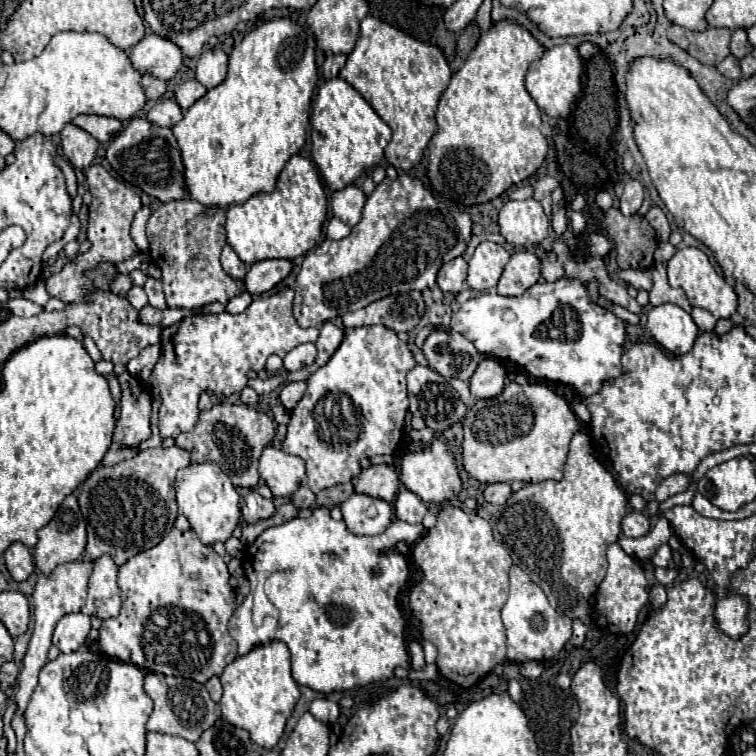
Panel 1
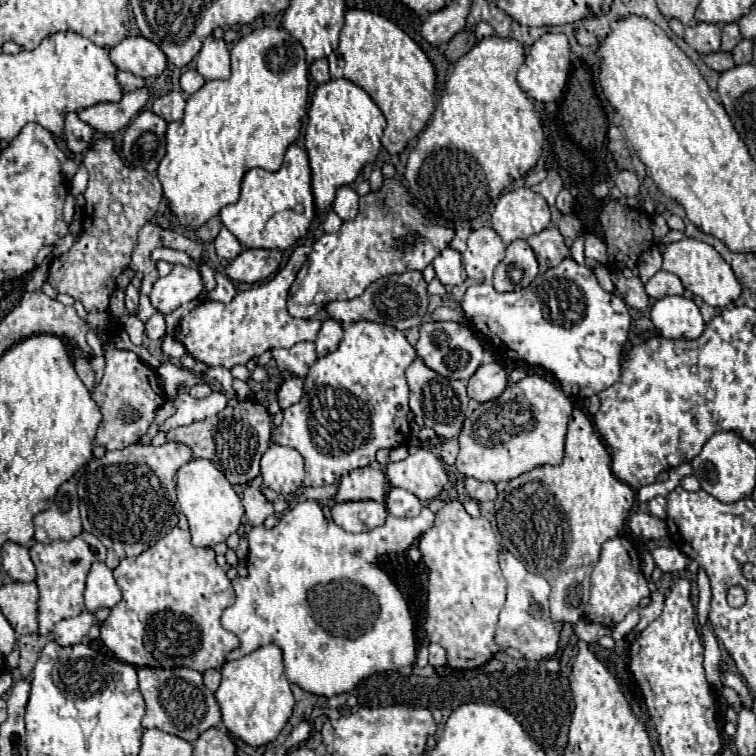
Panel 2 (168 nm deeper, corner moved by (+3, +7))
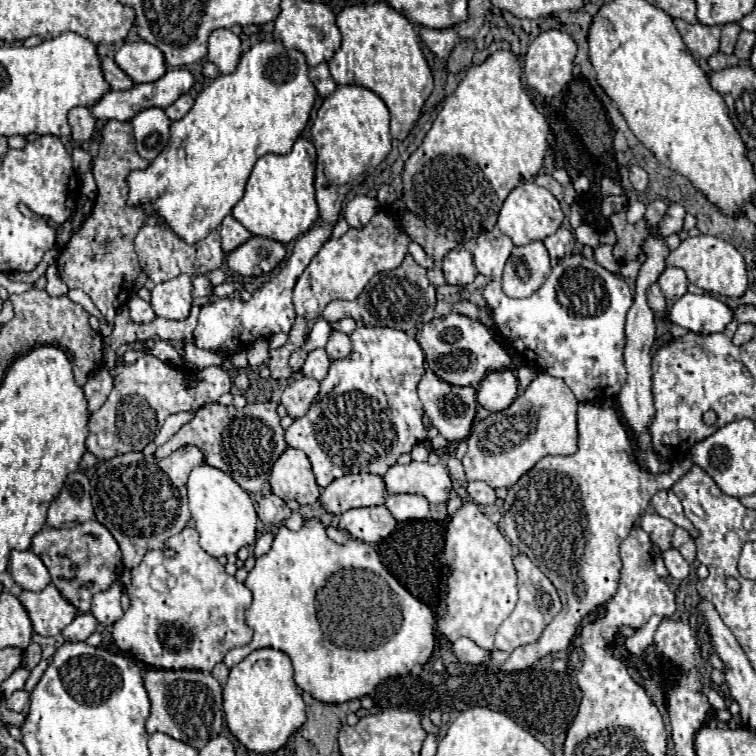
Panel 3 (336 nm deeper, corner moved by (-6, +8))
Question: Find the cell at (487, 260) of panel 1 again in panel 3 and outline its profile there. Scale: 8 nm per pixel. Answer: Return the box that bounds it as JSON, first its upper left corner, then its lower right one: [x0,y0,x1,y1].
[472,228,514,278]

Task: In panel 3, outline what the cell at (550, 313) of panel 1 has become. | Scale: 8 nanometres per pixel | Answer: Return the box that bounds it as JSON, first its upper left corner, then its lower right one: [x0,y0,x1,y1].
[482,254,632,402]

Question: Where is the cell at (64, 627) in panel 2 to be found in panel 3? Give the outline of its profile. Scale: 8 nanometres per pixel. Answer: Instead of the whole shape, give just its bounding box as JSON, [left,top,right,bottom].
[62,612,98,642]

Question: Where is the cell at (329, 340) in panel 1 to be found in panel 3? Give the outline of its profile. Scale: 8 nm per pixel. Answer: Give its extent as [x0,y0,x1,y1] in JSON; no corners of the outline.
[326,332,352,360]

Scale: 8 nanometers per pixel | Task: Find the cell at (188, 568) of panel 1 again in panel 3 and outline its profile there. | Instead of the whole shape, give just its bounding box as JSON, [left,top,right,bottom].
[112,528,252,672]

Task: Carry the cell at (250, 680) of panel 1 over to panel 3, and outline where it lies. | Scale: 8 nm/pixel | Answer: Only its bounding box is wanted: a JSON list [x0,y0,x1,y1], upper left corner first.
[224,648,306,754]

